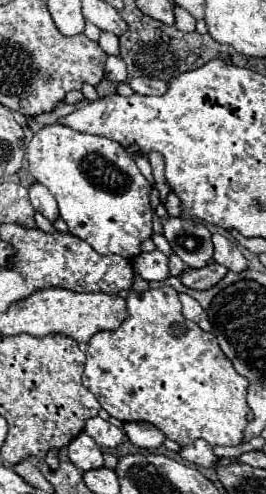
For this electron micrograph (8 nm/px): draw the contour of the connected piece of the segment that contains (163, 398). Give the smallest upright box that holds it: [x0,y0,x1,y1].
[82,287,248,445]

